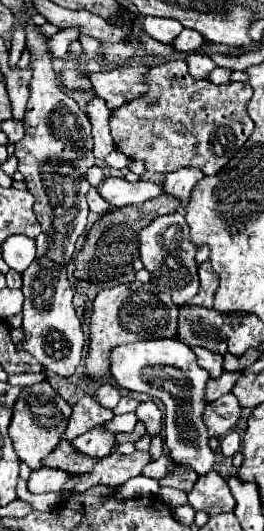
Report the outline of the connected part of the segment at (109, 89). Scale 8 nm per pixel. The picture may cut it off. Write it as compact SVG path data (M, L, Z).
M132 66L122 70L110 70L110 72L92 72L88 74L94 90L98 96L102 96L110 110L142 96L146 92L146 84L142 82L142 76L146 74L146 66Z

